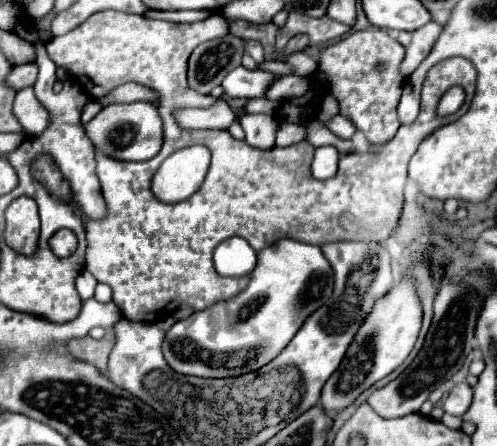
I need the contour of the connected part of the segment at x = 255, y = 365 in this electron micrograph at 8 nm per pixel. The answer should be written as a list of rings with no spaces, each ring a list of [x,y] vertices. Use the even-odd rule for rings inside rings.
[[[283,238],[259,252],[251,282],[239,296],[215,302],[171,326],[165,334],[163,356],[175,372],[187,376],[225,378],[259,370],[291,342],[305,318],[323,306],[331,292],[333,270],[321,248]]]

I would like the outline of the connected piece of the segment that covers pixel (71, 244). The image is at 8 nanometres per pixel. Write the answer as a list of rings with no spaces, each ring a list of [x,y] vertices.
[[[63,228],[51,236],[49,246],[51,246],[51,252],[55,252],[55,256],[59,256],[59,258],[71,256],[71,252],[75,252],[75,248],[77,248],[77,238],[73,236],[71,230]]]

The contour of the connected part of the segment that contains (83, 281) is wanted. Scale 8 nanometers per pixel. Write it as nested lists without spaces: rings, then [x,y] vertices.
[[[87,270],[77,278],[77,292],[79,292],[81,300],[87,300],[87,298],[91,298],[91,296],[93,296],[95,284],[97,284],[97,280],[95,280]]]

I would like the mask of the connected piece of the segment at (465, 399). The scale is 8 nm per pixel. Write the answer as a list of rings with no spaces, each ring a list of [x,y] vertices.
[[[461,382],[449,392],[447,400],[443,402],[443,410],[451,416],[463,416],[469,410],[471,402],[473,402],[473,388],[469,388],[467,382]]]

